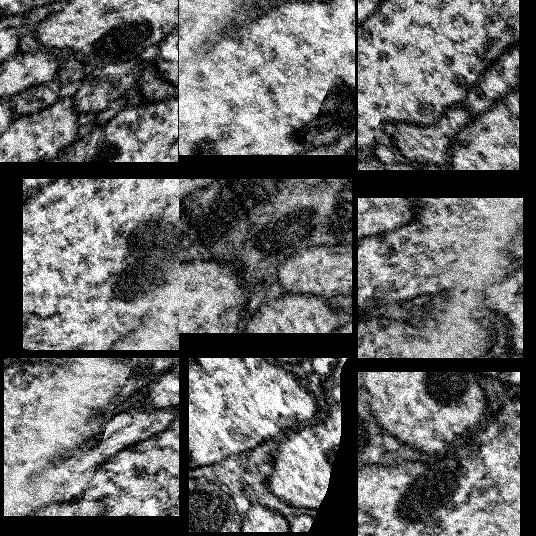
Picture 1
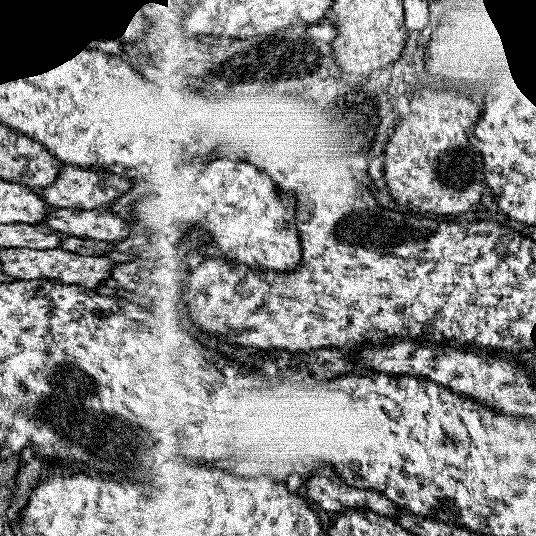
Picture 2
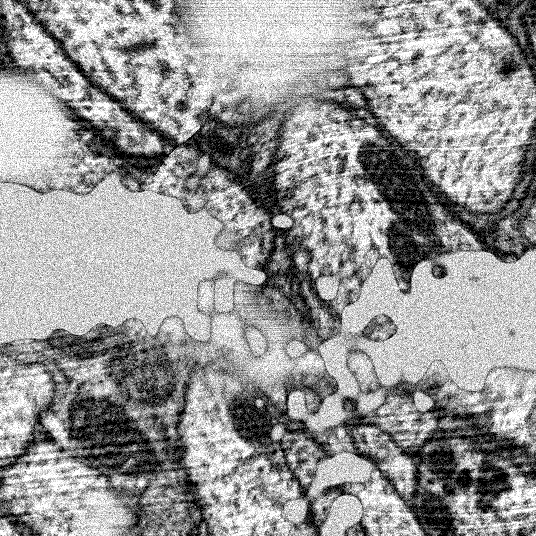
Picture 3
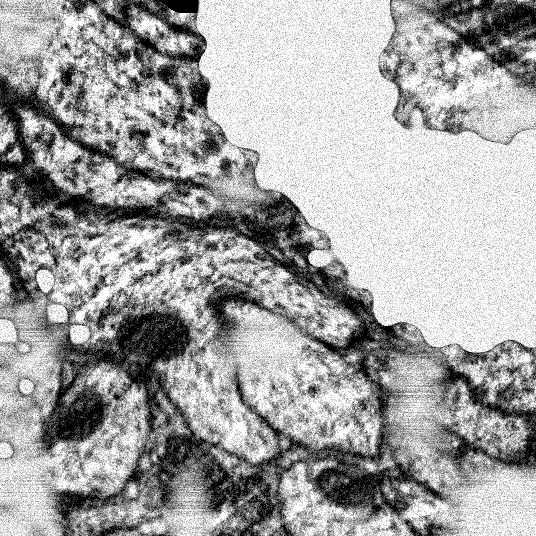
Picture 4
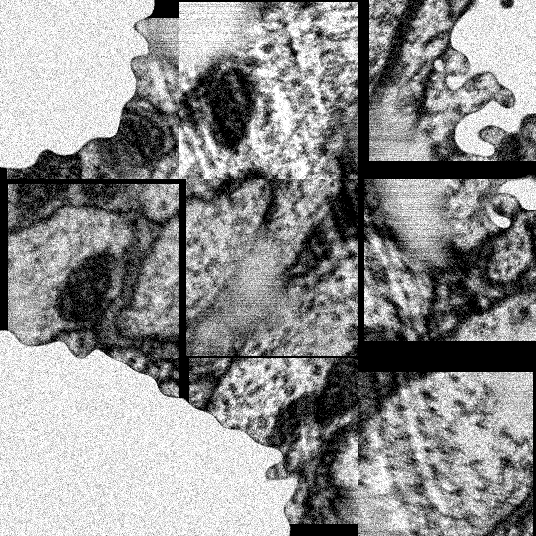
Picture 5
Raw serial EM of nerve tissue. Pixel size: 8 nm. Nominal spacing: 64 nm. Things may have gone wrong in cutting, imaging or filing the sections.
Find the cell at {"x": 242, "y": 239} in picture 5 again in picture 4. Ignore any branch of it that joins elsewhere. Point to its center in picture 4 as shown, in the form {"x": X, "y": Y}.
{"x": 304, "y": 385}

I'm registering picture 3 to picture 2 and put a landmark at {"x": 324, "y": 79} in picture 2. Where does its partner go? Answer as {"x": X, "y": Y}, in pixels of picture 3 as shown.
{"x": 87, "y": 384}

